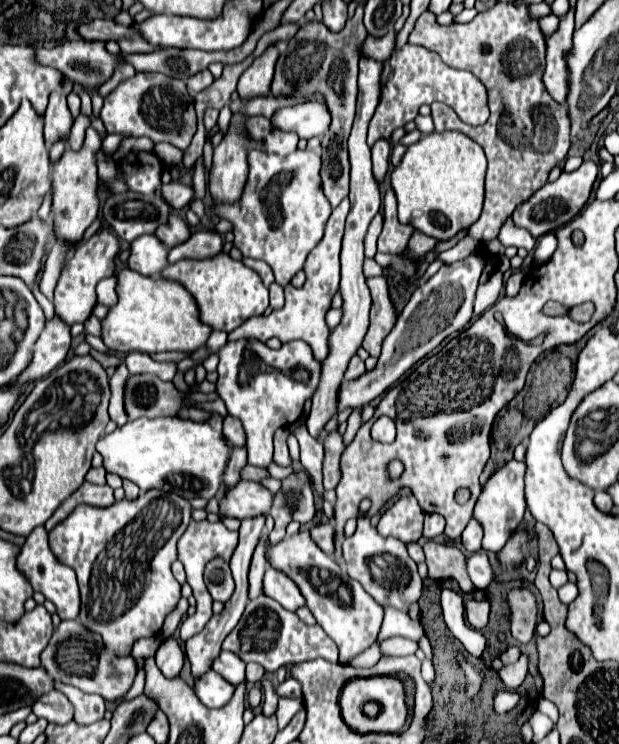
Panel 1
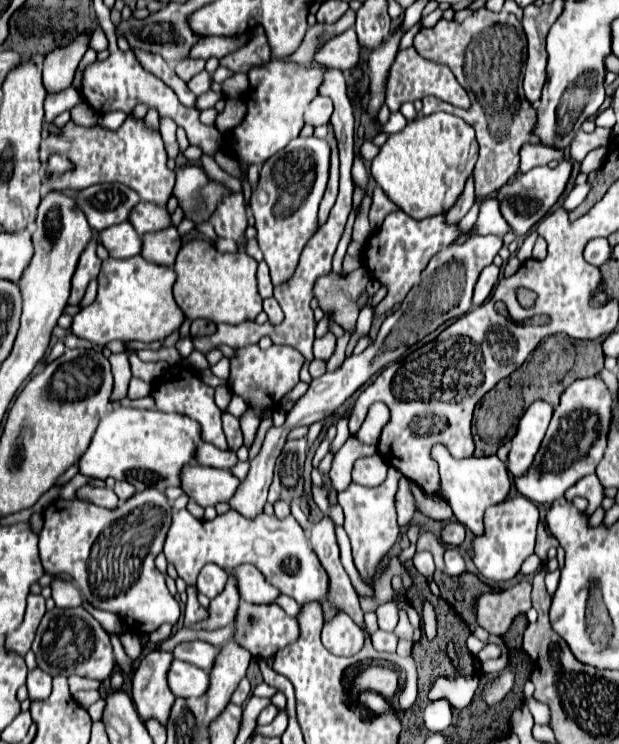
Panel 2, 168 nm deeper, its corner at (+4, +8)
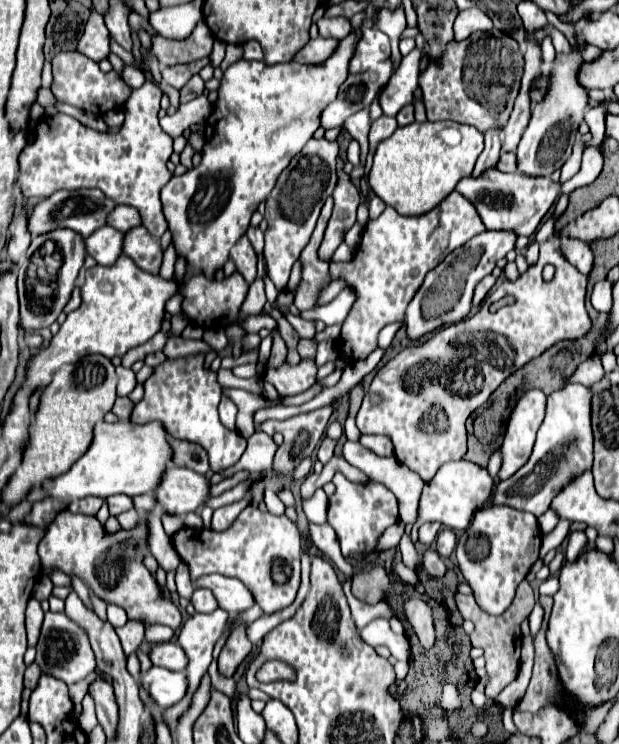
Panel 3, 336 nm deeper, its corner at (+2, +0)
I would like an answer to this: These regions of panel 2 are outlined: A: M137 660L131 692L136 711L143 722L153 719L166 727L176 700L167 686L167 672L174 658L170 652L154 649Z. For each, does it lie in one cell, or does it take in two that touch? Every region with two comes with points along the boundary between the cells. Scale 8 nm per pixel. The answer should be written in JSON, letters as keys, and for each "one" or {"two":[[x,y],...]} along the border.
{"A":"one"}

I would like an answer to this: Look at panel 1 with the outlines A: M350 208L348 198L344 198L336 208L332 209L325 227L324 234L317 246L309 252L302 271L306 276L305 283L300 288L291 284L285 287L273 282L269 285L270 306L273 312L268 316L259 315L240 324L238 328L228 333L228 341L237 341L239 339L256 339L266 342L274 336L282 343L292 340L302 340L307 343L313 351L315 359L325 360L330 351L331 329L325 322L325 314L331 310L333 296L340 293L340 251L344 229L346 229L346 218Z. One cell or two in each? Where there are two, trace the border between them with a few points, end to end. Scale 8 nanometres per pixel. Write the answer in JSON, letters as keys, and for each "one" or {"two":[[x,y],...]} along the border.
{"A":{"two":[[284,287],[283,304],[273,310]]}}

